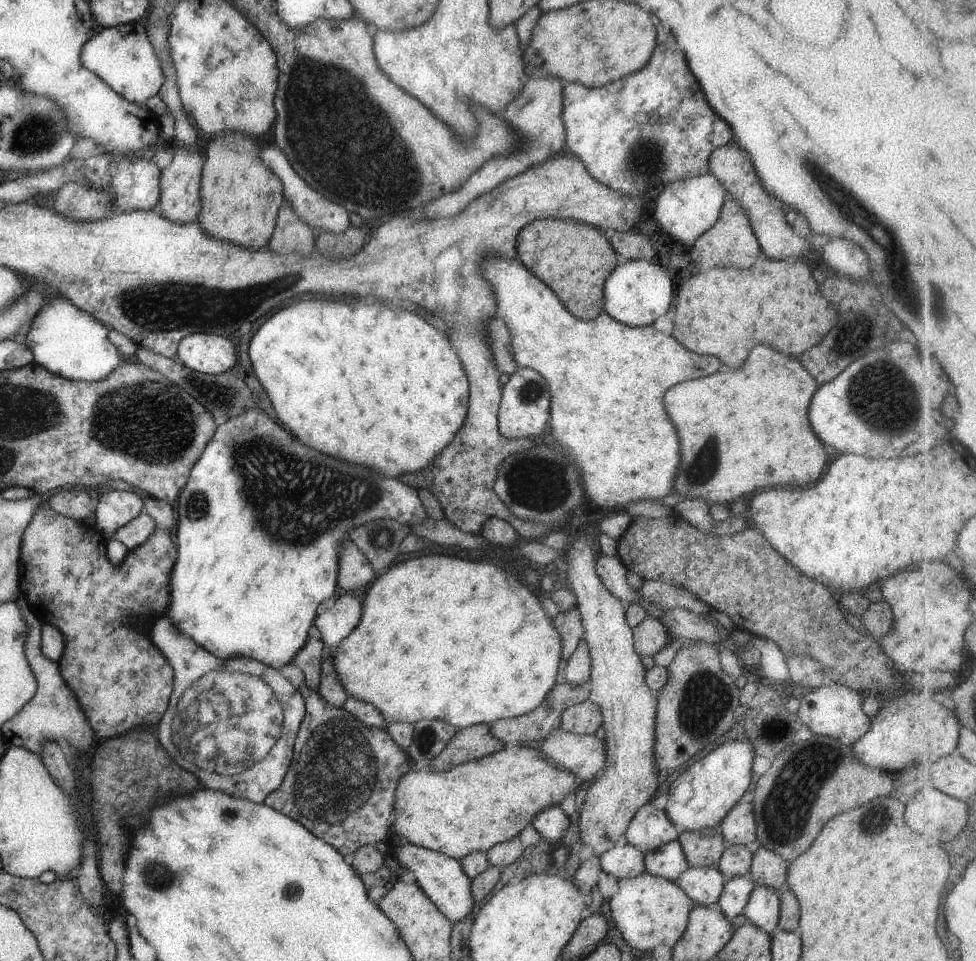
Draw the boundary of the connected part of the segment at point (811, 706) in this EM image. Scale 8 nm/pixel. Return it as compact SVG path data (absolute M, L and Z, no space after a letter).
M829 682L800 698L796 715L813 735L831 737L851 745L870 727L870 719L863 713L861 703L861 696L852 688Z

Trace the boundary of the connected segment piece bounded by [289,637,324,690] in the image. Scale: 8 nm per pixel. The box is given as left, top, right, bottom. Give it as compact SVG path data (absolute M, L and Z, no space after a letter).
M307 637L303 646L297 650L290 664L294 664L301 670L304 683L313 690L317 690L319 684L319 670L321 664L321 650L324 644L315 637Z

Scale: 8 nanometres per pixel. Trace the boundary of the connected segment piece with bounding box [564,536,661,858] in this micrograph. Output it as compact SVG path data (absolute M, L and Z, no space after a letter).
M573 536L569 548L565 550L565 561L568 564L566 576L569 586L574 592L576 607L581 617L582 638L588 646L590 656L590 679L587 682L588 699L599 706L602 714L604 734L604 747L606 764L603 775L593 780L587 787L586 797L580 808L578 816L578 831L580 834L581 846L592 848L595 856L600 856L617 843L622 841L623 834L628 822L635 814L635 811L642 805L649 802L651 794L655 794L656 788L661 779L654 769L654 758L652 746L654 741L654 716L656 713L656 694L647 688L644 681L643 665L638 654L635 652L632 639L631 627L625 622L624 607L618 598L615 598L606 588L593 570L596 560L592 550L595 544L585 536Z

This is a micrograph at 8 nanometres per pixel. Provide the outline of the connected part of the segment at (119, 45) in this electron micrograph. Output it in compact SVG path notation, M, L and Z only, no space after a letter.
M137 22L125 23L114 27L102 27L99 32L85 41L79 53L80 63L95 76L98 76L109 88L112 88L120 97L127 102L143 105L148 98L155 96L164 81L160 60L156 55L153 45L148 39L145 27Z

